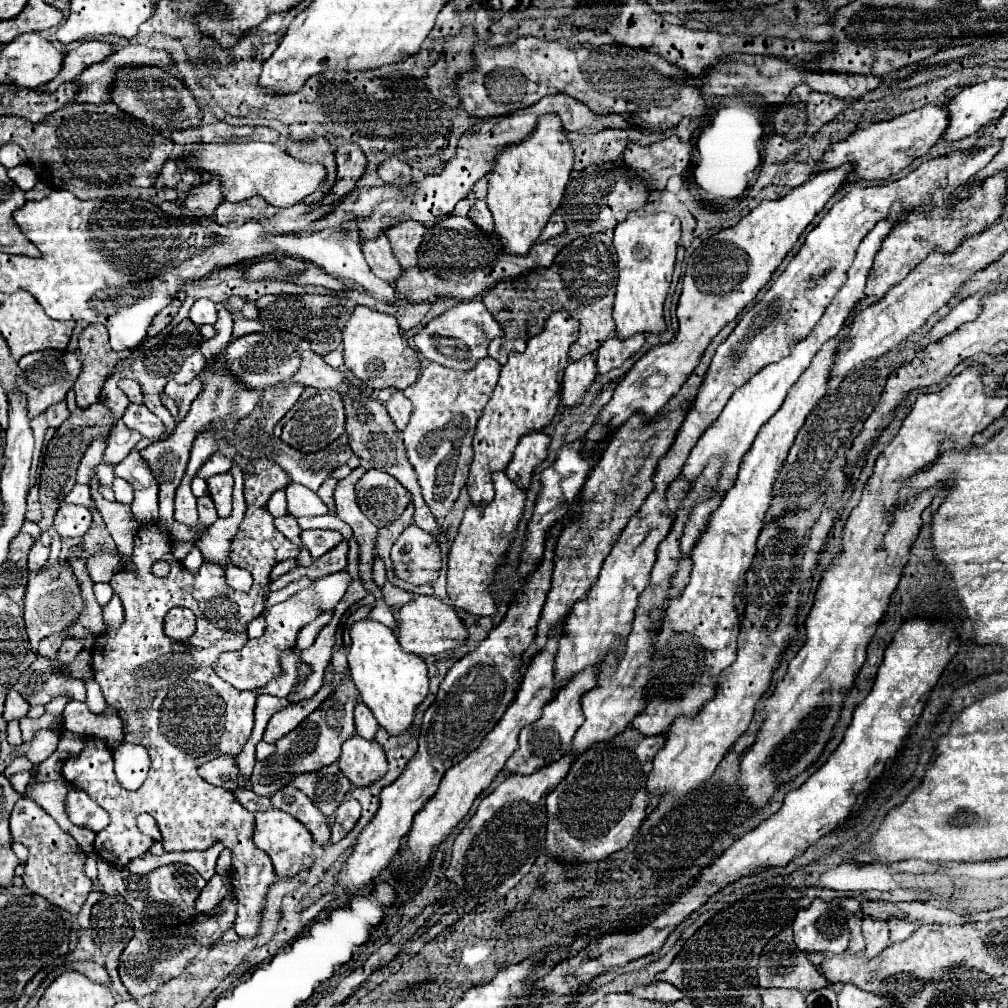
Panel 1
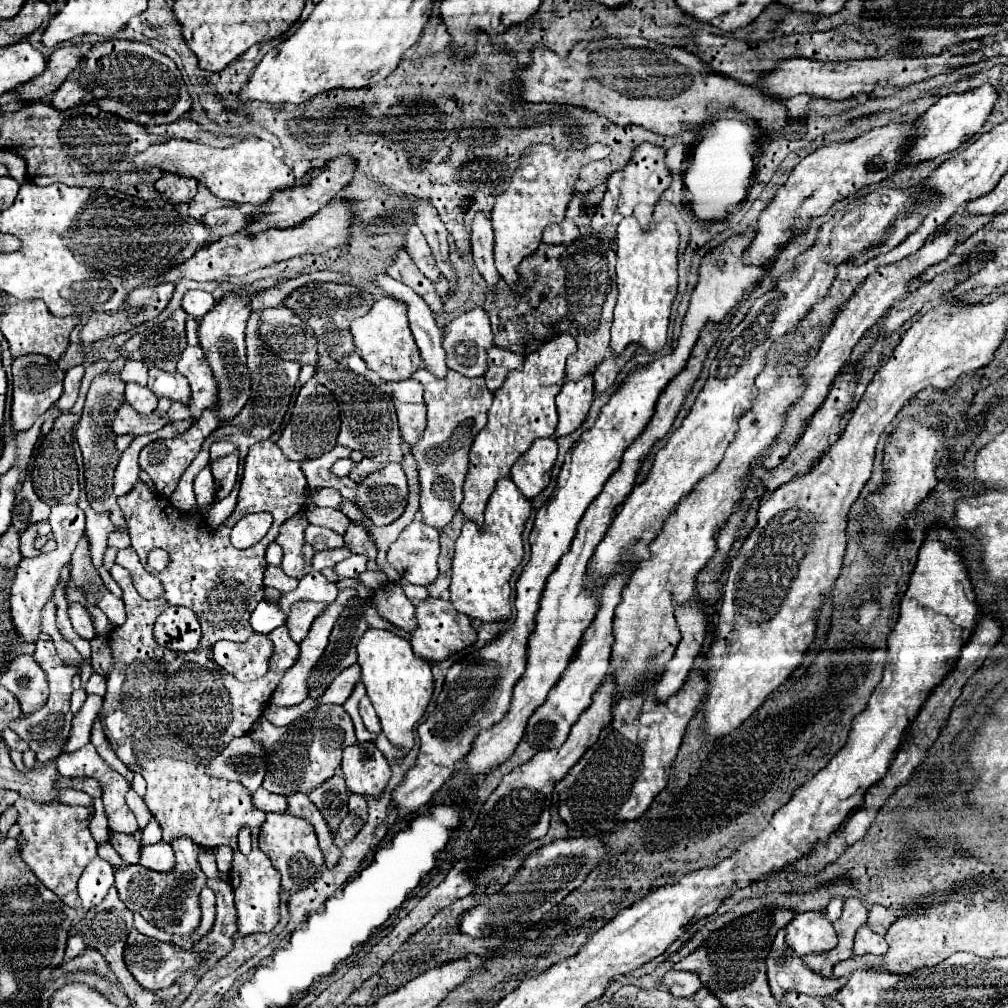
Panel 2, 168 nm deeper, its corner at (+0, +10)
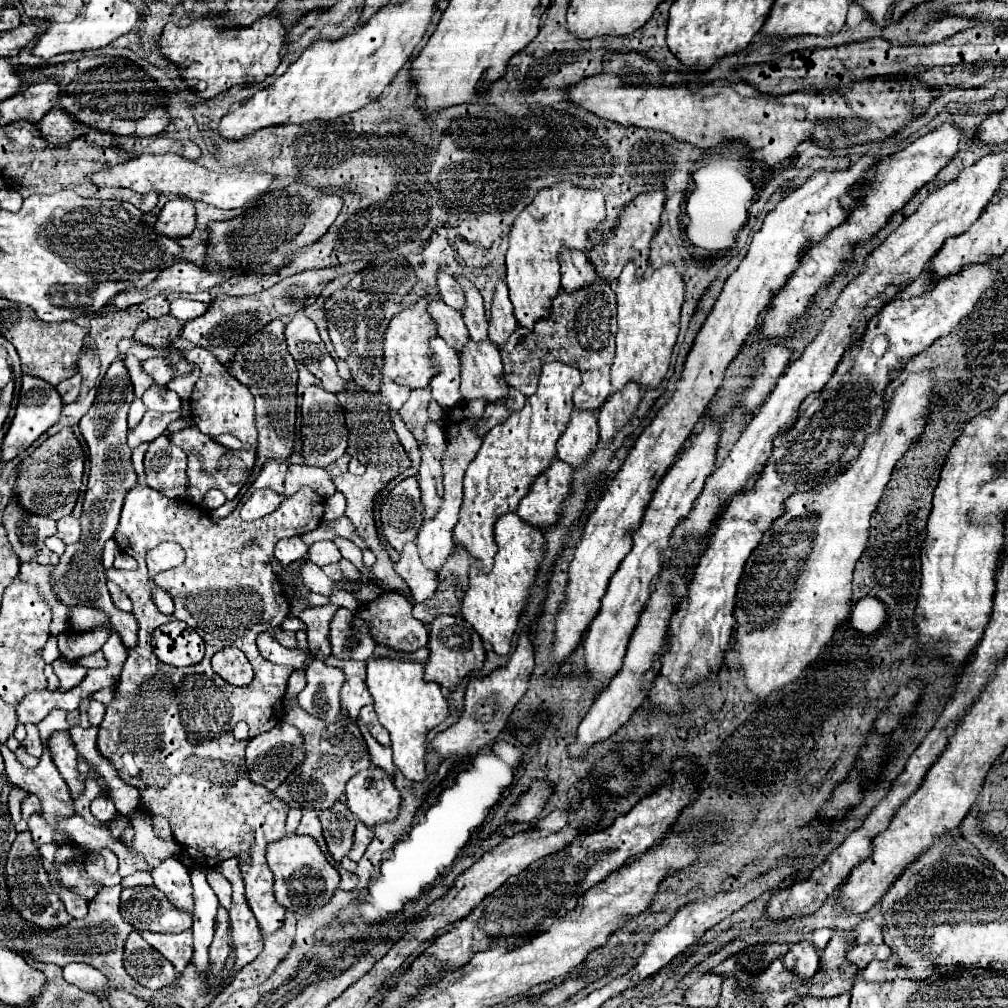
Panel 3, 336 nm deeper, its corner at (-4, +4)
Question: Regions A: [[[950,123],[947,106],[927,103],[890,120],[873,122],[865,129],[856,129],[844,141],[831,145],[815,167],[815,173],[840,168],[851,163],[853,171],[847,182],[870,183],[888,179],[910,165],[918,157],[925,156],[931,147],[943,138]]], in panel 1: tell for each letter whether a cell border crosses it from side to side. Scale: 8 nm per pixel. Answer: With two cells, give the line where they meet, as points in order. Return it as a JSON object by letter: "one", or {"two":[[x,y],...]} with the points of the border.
{"A":"one"}

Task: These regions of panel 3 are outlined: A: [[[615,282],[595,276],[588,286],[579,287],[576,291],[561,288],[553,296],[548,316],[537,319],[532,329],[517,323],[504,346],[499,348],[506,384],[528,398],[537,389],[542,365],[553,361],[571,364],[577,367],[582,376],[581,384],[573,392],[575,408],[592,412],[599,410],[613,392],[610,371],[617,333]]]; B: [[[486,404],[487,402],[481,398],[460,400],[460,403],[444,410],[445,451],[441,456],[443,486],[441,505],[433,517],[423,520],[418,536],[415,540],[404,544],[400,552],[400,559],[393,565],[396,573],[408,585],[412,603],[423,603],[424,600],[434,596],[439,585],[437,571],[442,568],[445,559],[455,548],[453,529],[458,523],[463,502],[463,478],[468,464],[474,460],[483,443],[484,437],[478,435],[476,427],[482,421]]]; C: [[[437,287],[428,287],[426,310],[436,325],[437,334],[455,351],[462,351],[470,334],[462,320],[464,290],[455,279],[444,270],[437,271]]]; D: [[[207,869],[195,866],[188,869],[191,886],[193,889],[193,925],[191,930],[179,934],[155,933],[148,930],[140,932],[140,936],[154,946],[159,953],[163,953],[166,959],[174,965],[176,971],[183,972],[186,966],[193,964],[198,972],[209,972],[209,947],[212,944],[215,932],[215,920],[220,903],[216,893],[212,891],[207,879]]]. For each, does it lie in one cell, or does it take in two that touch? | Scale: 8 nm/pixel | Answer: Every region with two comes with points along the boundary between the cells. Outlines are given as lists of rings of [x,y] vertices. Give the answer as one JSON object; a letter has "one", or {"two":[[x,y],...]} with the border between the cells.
{"A":"one","B":{"two":[[415,539],[421,561],[436,572]]},"C":{"two":[[437,287],[441,298],[460,312]]},"D":{"two":[[191,929],[193,948],[191,963]]}}

